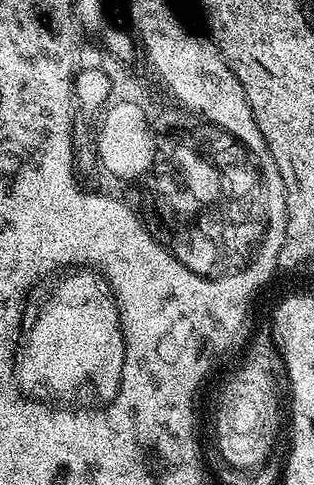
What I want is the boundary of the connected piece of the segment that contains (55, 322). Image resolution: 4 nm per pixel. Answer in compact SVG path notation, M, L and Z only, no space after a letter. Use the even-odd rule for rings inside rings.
M83 270L70 272L73 273L63 277L50 290L49 297L42 302L41 309L37 312L37 317L28 325L30 336L21 340L21 348L27 350L23 357L29 362L41 361L39 386L49 398L57 402L94 400L94 405L104 406L112 402L121 385L125 361L125 335L121 329L121 315L117 311L116 301L96 275Z

